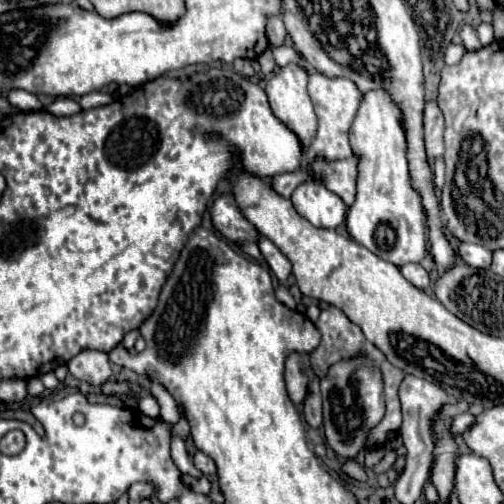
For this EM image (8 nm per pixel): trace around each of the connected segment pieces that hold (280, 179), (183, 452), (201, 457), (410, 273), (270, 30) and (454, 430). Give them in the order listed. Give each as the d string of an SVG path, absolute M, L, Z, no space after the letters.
M297 171L297 173L283 173L283 175L275 175L271 181L271 189L275 189L281 197L291 197L293 189L307 181L309 175L305 171Z
M173 437L171 441L171 455L173 455L173 461L175 465L185 473L185 475L193 475L193 477L201 477L201 473L193 467L191 459L187 457L187 449L185 449L185 443L179 439L179 437Z
M197 451L195 453L195 457L193 457L193 463L195 463L195 467L203 473L203 475L209 475L209 477L215 477L215 473L217 473L217 467L215 467L215 461L211 459L211 457L207 457L205 453L201 453L201 451Z
M417 263L417 265L403 265L401 267L401 273L403 273L403 277L407 279L407 281L411 281L415 287L419 287L419 289L425 289L425 287L429 287L429 275L427 275L427 271Z
M275 15L267 17L267 37L269 37L269 43L273 43L273 45L283 45L285 35L287 35L287 33L285 33L285 27L283 27L281 17L275 17Z
M461 413L461 415L457 415L455 419L453 419L453 423L451 423L451 435L461 435L465 429L469 429L469 425L473 423L473 415L469 415L469 413Z

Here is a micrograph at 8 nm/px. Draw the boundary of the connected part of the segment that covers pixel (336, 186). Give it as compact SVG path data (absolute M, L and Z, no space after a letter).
M351 155L347 159L329 161L325 157L315 157L307 163L307 173L311 177L319 177L327 181L329 191L341 195L341 199L351 205L355 201L355 187L357 187L357 165L359 155Z

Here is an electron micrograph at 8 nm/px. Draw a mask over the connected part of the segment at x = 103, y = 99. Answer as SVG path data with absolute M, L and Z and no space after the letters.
M95 91L95 93L87 93L79 99L79 105L81 109L93 109L93 107L101 107L101 105L109 105L113 101L113 97L109 93L101 93L101 91Z

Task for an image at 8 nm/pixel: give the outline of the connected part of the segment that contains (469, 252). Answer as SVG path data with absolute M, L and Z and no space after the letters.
M461 243L457 247L457 257L463 259L467 265L471 267L479 267L479 269L489 269L491 265L491 251L481 247L481 245L475 245L475 243Z

